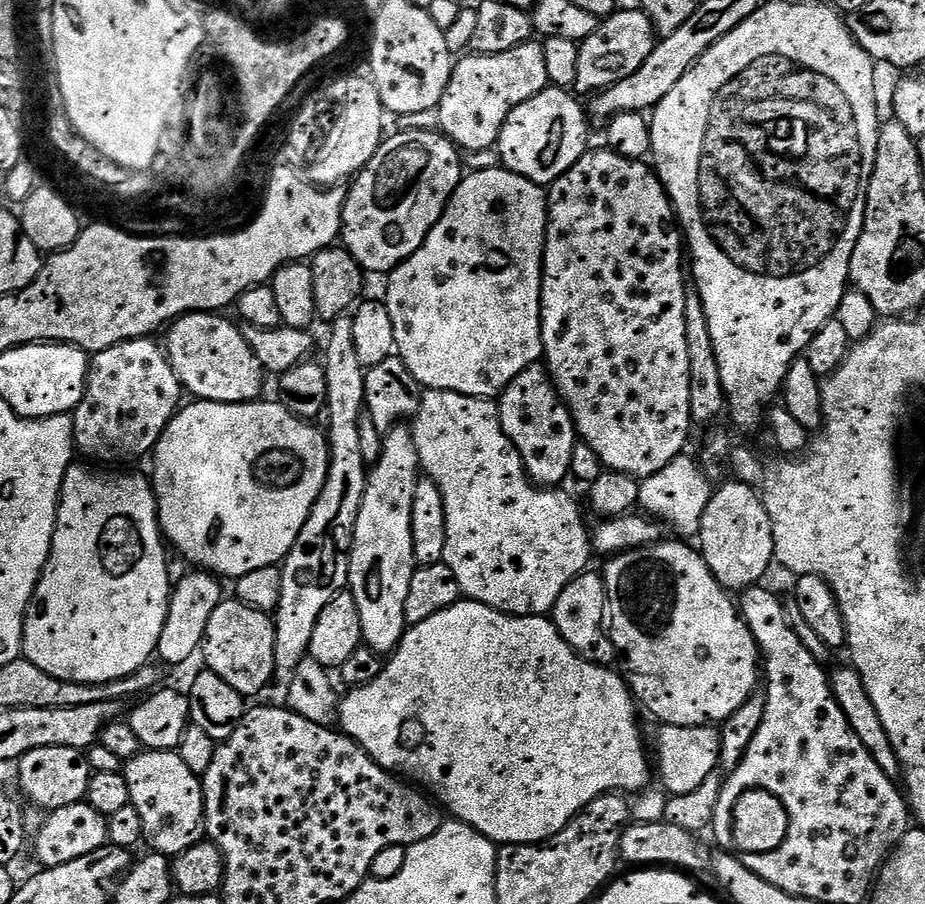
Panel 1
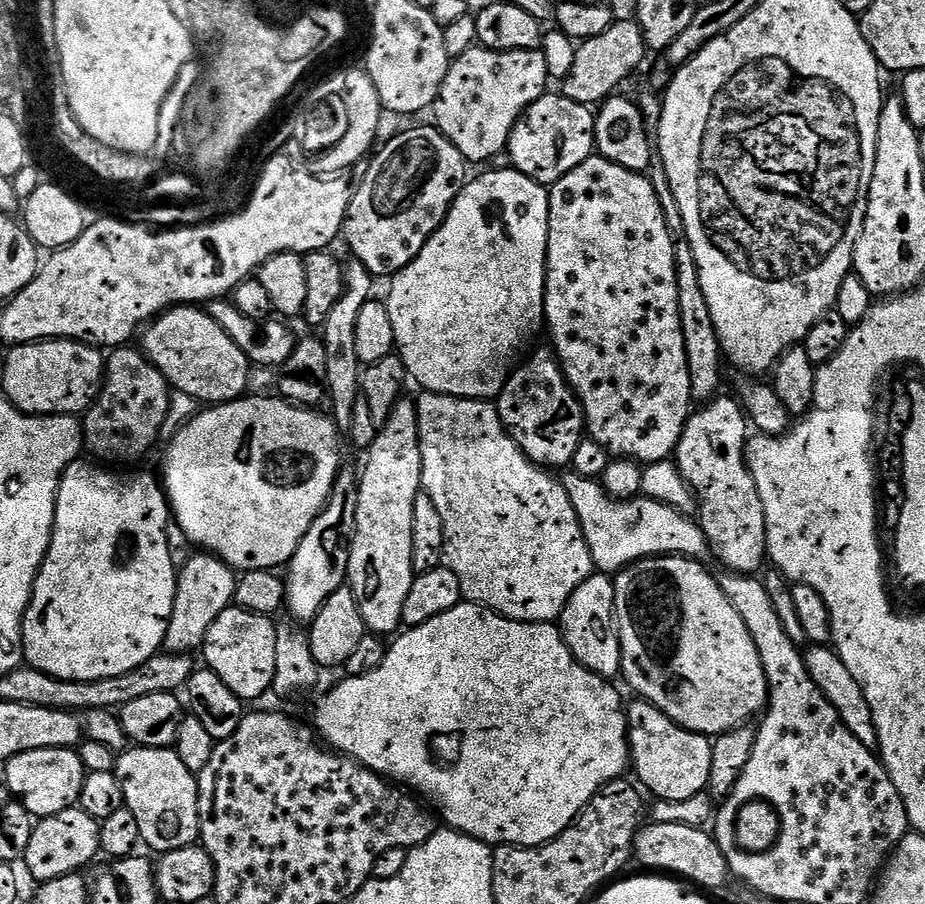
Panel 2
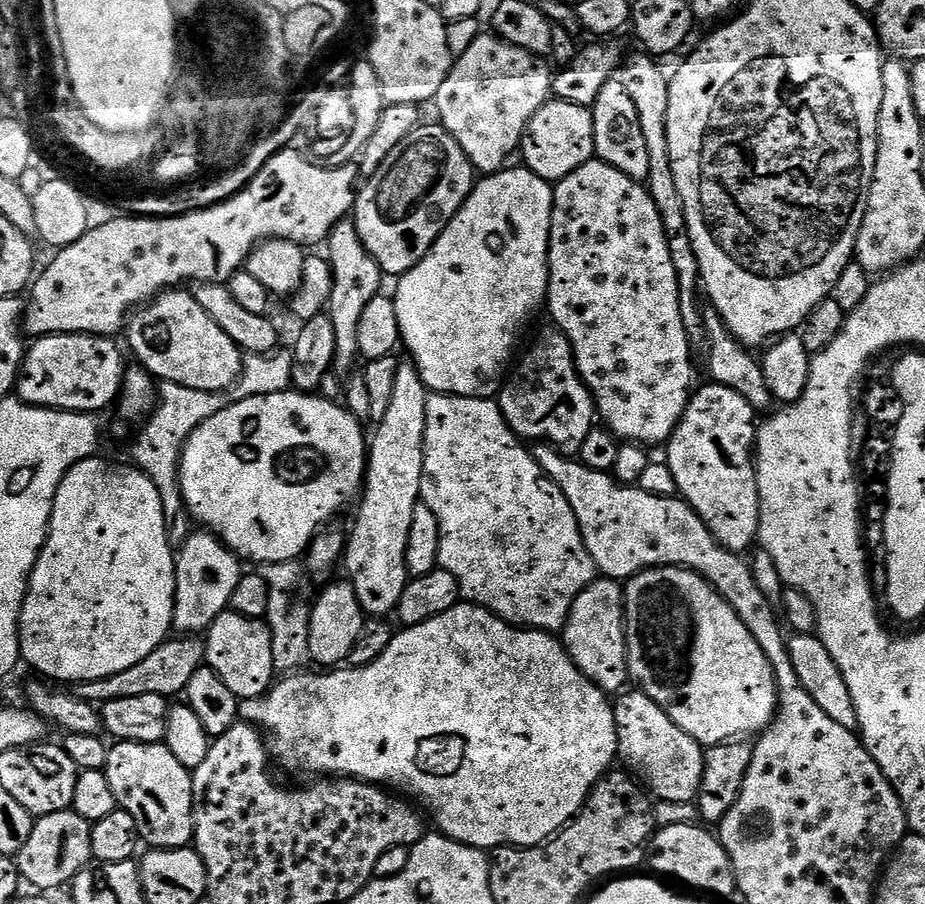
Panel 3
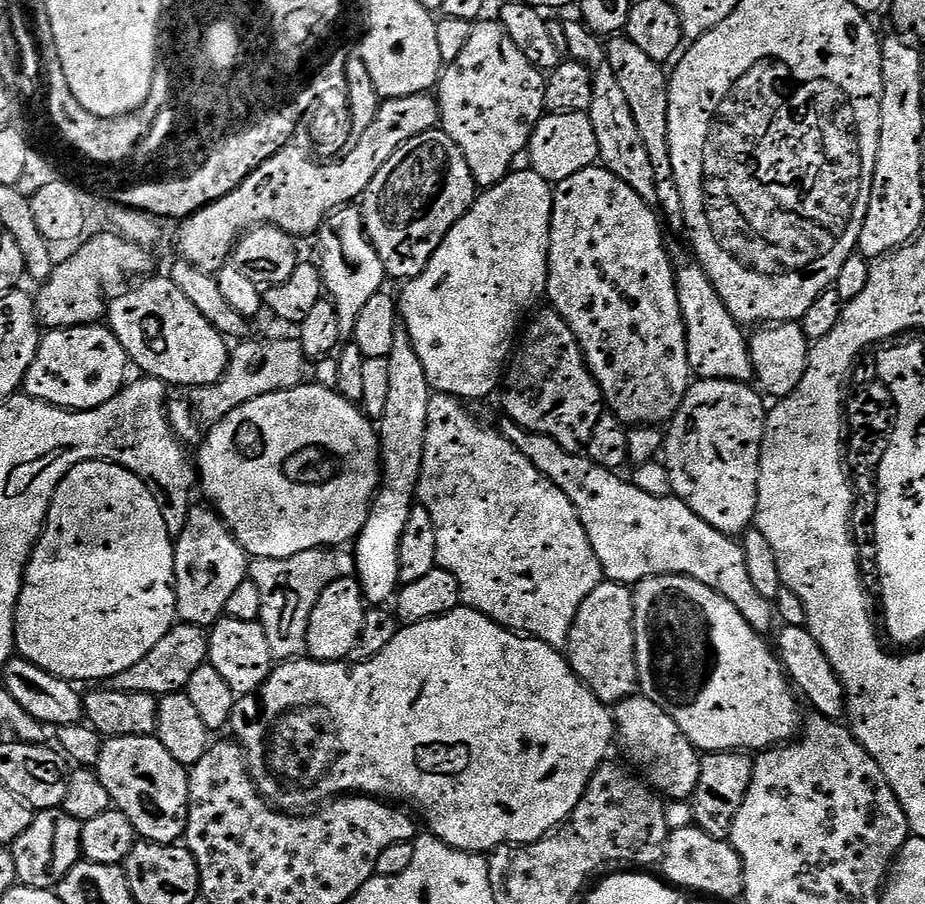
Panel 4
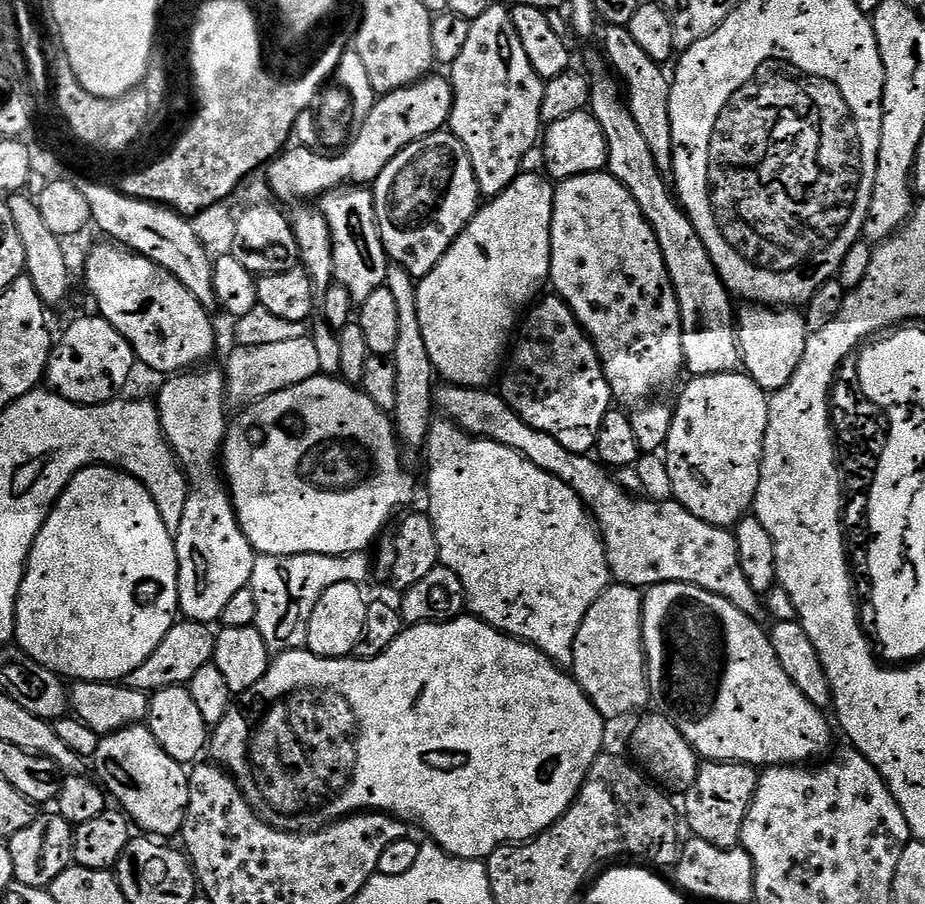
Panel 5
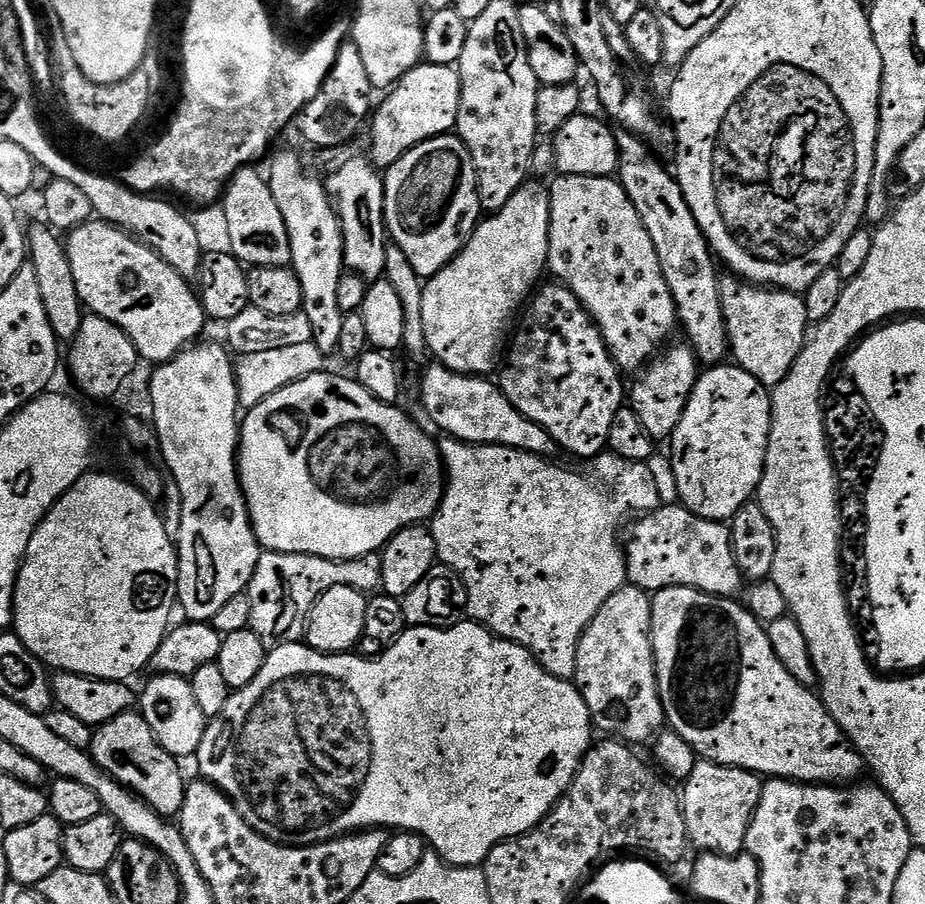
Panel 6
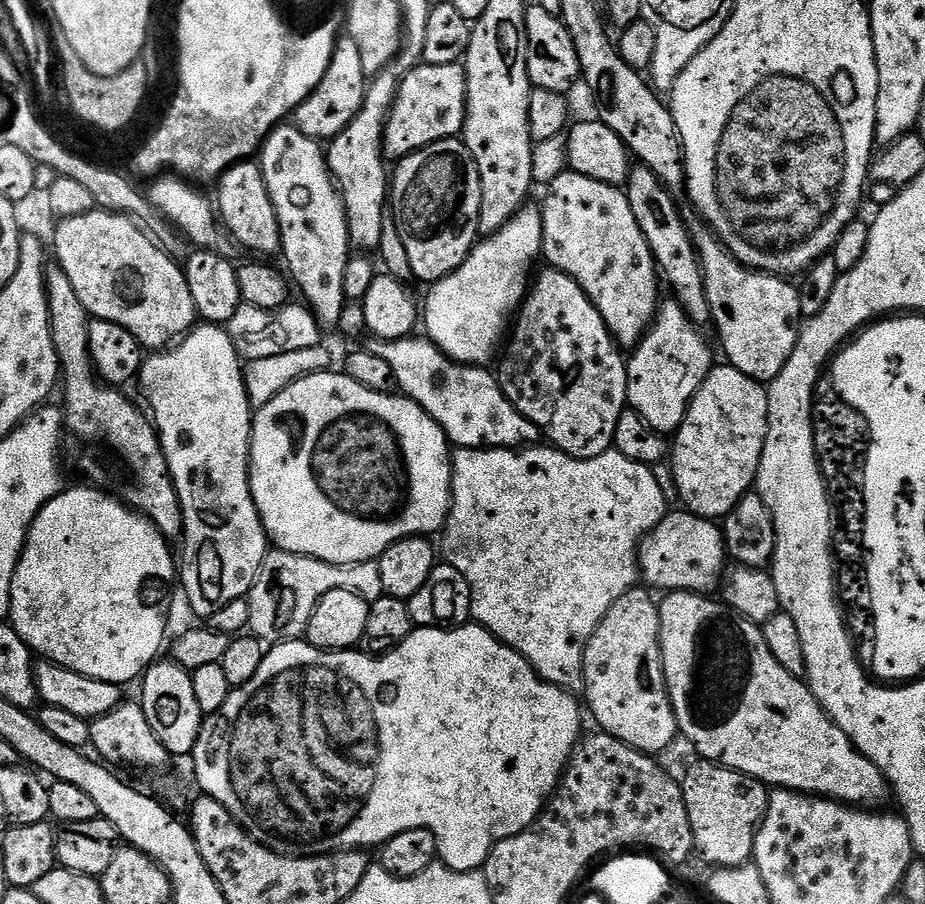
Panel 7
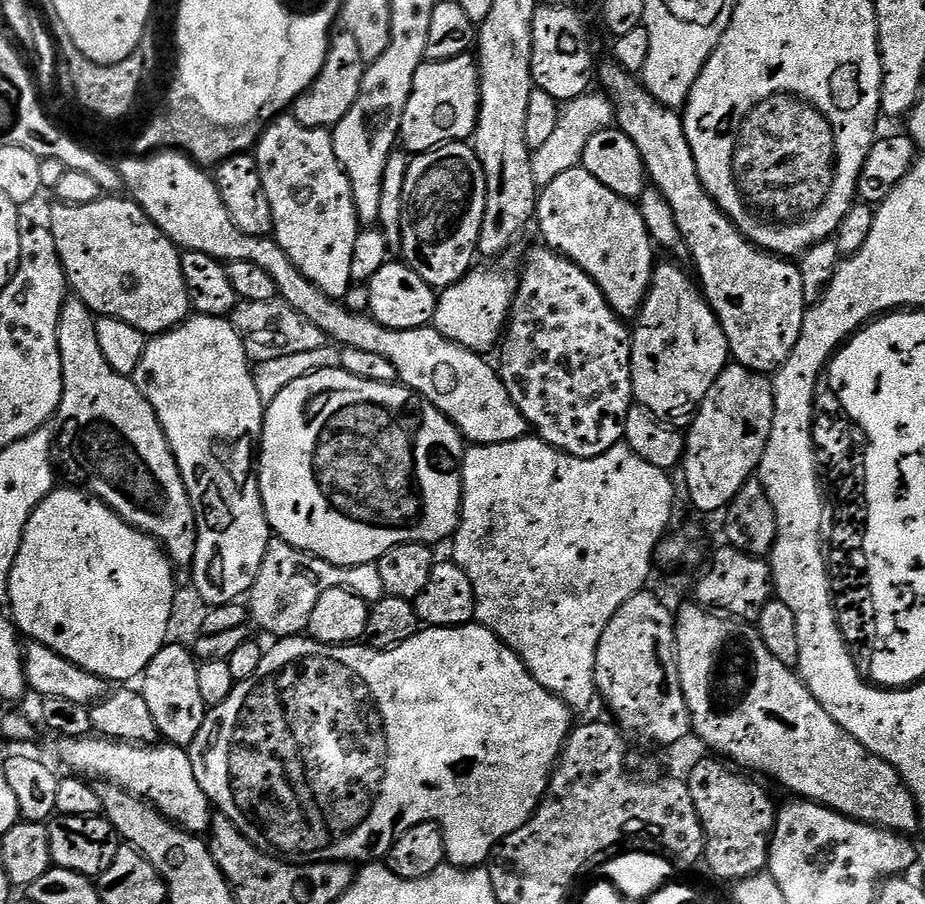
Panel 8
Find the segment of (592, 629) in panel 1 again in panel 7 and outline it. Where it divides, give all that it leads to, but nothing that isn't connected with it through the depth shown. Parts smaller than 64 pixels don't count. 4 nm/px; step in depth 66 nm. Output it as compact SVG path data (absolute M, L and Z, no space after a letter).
M647 587L631 588L602 618L598 630L590 638L584 655L584 686L582 689L586 708L592 711L597 720L599 731L610 734L626 746L639 752L660 754L678 740L676 726L676 710L672 705L672 698L668 693L668 682L664 673L664 655L660 645L660 606L654 599L653 593Z

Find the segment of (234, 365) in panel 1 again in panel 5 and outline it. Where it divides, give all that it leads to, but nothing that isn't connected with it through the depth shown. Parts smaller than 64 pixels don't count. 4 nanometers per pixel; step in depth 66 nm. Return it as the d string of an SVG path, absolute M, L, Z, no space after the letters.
M103 242L88 256L84 264L84 280L88 283L88 292L96 299L95 311L118 330L130 342L130 346L136 351L136 359L141 365L153 368L163 374L179 374L185 370L195 369L203 365L208 355L216 348L216 328L212 325L209 309L204 308L162 266L158 266L153 260L148 260L139 252L130 252L127 248L115 242Z

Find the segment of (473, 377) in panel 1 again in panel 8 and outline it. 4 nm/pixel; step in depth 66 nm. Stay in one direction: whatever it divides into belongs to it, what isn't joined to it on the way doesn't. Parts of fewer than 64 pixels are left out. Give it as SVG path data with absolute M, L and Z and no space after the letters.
M473 267L472 271L461 278L457 284L452 284L439 293L436 301L435 328L446 338L450 338L463 348L468 348L472 352L488 354L492 347L493 351L501 343L502 333L510 319L512 300L516 297L517 283L517 273L515 271L512 273L508 268Z

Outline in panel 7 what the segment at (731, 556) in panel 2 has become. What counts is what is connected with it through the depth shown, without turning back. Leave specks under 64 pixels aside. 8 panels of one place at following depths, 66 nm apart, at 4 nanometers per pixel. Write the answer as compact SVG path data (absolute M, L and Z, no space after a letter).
M731 366L713 367L712 373L702 382L686 418L674 433L670 444L670 467L676 479L676 494L687 511L708 520L719 521L740 499L753 491L762 450L768 433L768 389L763 383Z

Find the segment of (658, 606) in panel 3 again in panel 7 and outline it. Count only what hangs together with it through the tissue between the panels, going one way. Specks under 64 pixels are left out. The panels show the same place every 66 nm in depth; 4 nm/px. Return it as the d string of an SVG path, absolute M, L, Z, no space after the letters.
M670 592L659 601L660 606L660 645L664 655L664 673L668 682L668 693L676 710L676 726L681 737L684 736L696 747L697 757L710 760L713 764L721 764L727 768L738 770L747 776L761 780L773 789L790 788L793 792L803 792L809 796L822 796L849 806L880 806L890 796L890 785L887 778L852 745L852 739L846 735L834 721L829 718L824 707L814 698L807 683L801 677L790 674L774 654L770 654L770 646L766 646L763 627L750 622L729 609L727 603L711 600L713 597L698 592Z

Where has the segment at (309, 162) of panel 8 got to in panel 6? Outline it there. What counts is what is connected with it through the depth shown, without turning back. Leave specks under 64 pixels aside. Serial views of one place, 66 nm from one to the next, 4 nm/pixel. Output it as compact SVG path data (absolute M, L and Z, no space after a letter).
M280 152L271 157L272 165L266 168L266 179L286 218L286 230L290 234L290 267L302 282L303 314L310 320L313 330L312 343L325 354L335 353L338 337L342 335L342 322L346 313L338 306L338 282L344 277L344 243L340 219L336 217L333 197L329 196L323 179L311 176L304 169L296 152Z

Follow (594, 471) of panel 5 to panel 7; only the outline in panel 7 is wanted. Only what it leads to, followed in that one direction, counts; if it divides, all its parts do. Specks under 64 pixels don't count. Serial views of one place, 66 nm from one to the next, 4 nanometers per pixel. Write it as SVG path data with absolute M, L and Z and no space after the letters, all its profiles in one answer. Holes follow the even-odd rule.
M415 335L404 336L400 340L369 339L366 347L368 351L378 354L378 358L386 358L390 362L390 370L394 370L396 388L405 396L409 396L442 430L447 434L449 441L456 448L518 448L521 446L536 446L541 443L542 433L540 427L527 420L506 398L506 394L500 389L499 379L488 373L489 369L475 364L459 364L451 360L438 347L427 338L416 340ZM687 510L669 511L667 516L658 522L654 531L649 532L640 542L640 574L643 583L649 589L661 588L661 593L670 592L698 592L711 593L712 587L725 575L724 560L729 559L728 550L724 547L724 533L721 525L714 520L708 520L705 516L696 516Z

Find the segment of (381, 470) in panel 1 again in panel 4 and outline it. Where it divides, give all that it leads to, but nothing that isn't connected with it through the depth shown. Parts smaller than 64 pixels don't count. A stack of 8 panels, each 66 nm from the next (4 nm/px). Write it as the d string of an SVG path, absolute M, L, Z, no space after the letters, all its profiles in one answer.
M397 331L394 338L394 350L386 357L390 366L390 395L386 398L386 410L378 421L380 437L380 458L382 461L382 483L368 516L366 526L354 541L356 553L355 579L360 581L360 589L364 591L364 599L369 605L384 606L397 595L400 582L400 543L402 542L406 524L410 522L410 514L414 501L418 496L420 483L420 467L426 446L426 418L430 418L430 402L434 395L430 382L426 378L426 366L422 366L422 358L412 345L407 331Z

